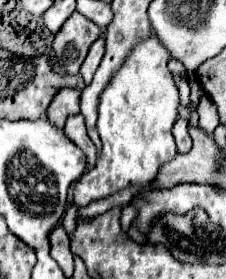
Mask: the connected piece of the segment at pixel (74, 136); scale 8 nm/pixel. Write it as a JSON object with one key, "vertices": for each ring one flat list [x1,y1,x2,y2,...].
{"vertices":[[82,114,78,116,70,116,66,120,66,126,64,126,64,134,86,154,86,160,88,160,88,168,94,168,96,164,96,156,98,156,98,150,96,146,92,144,92,140,88,138,86,134,86,128,84,128,84,118]]}

